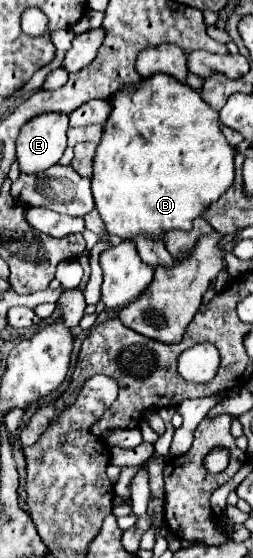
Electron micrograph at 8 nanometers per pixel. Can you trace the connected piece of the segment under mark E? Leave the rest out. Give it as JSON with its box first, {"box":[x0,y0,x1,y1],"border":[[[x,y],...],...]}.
{"box":[16,114,66,174],"border":[[[40,114],[22,126],[16,138],[16,160],[22,174],[38,174],[54,166],[66,150],[66,114]]]}

